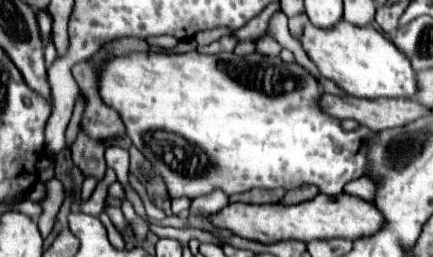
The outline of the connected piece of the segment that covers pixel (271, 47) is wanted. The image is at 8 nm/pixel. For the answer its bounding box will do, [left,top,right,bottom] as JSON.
[257,33,281,55]

